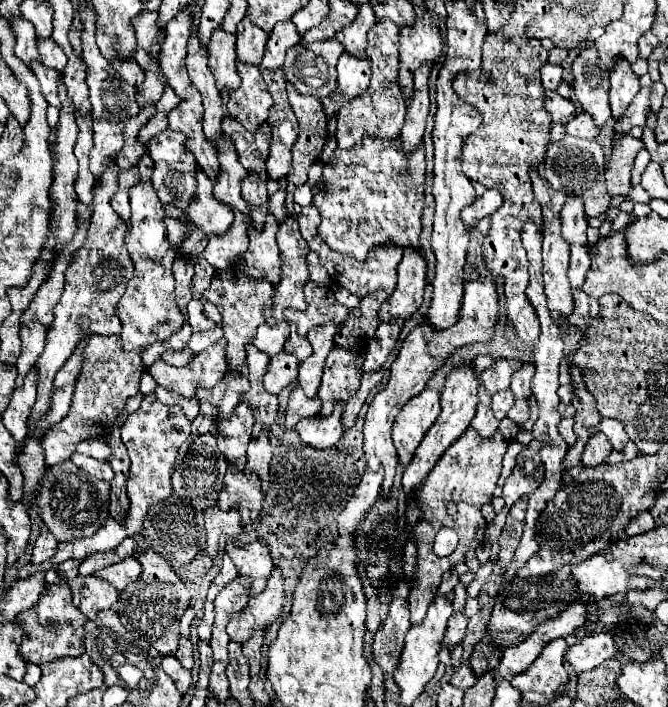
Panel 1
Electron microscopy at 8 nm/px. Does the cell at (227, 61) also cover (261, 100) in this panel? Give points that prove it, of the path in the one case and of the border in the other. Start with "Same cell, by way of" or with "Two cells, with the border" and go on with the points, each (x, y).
Two cells, with the border (230, 93), (232, 93), (232, 91), (238, 90), (241, 87), (242, 78), (239, 76), (237, 70), (238, 61)

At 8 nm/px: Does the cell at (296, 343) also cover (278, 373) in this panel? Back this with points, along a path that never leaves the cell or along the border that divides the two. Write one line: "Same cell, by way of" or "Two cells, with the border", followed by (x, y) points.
Two cells, with the border (284, 351), (287, 351), (289, 354), (293, 354), (293, 356), (296, 356), (297, 360), (299, 360), (300, 363)

